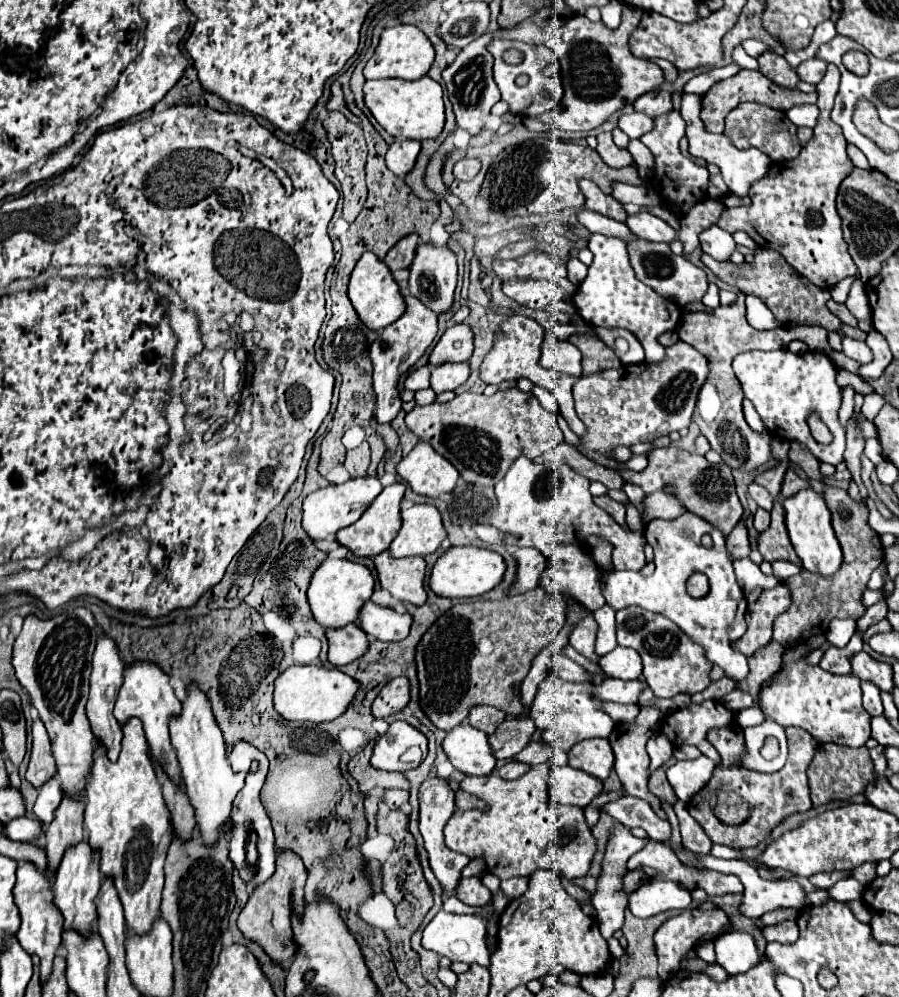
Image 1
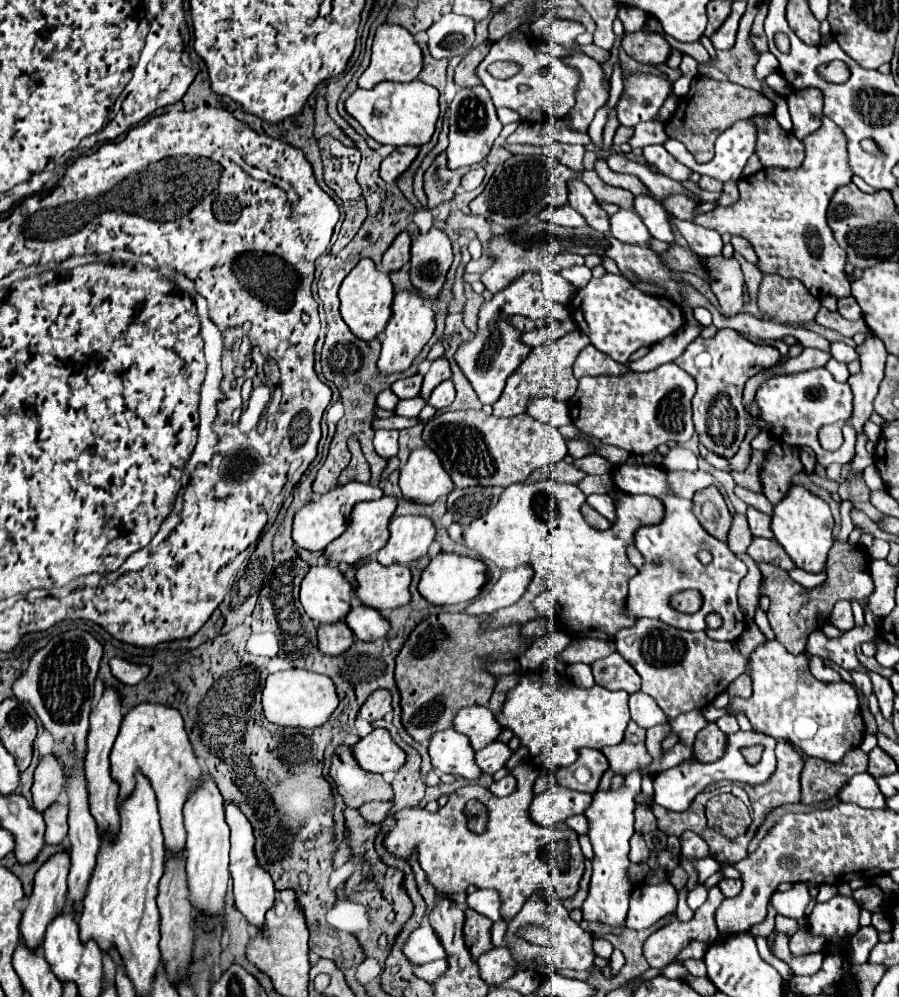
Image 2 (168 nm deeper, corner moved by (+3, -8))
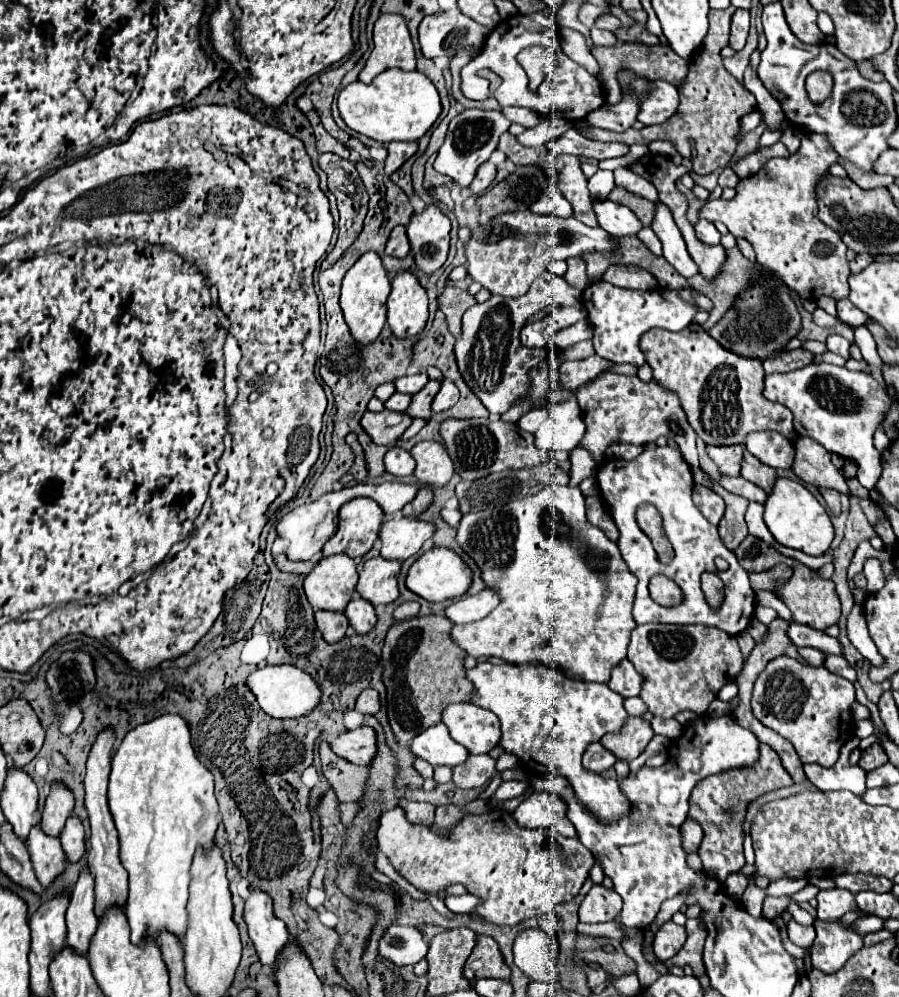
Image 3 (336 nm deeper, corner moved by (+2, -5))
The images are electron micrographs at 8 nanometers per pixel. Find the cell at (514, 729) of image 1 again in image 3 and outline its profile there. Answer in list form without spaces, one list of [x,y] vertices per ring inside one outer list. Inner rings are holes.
[[[471,755],[469,761],[453,767],[453,783],[463,789],[481,787],[497,773],[495,763],[491,755]]]

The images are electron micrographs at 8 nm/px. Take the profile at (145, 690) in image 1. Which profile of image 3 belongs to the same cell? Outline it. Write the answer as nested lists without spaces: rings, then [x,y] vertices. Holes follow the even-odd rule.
[[[165,713],[123,737],[111,763],[109,809],[119,831],[121,863],[129,871],[125,915],[131,925],[131,941],[139,943],[145,931],[157,939],[163,929],[183,937],[189,867],[197,845],[213,843],[219,807],[213,795],[213,775],[197,759],[181,715]]]

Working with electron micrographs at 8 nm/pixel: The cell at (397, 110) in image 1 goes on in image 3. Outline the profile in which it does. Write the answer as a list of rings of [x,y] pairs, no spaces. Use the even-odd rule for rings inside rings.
[[[387,69],[369,85],[355,81],[339,93],[341,119],[357,133],[375,141],[419,141],[441,115],[441,99],[437,87],[419,71]]]

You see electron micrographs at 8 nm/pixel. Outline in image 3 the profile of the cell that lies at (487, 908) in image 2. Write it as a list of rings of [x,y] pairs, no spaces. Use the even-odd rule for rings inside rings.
[[[467,893],[467,895],[461,895],[461,897],[451,897],[447,895],[445,897],[445,905],[453,911],[453,913],[469,913],[469,911],[475,911],[479,905],[481,905],[481,899]]]

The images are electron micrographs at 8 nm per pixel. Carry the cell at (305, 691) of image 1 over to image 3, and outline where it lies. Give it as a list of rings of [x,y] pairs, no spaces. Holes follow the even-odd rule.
[[[267,665],[249,675],[249,687],[257,697],[261,709],[277,719],[303,717],[313,713],[321,703],[321,687],[319,683],[295,665]]]

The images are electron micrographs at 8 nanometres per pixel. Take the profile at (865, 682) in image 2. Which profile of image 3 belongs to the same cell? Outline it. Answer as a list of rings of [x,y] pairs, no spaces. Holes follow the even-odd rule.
[[[827,655],[827,657],[825,657],[825,667],[827,667],[829,671],[833,671],[835,675],[841,675],[841,677],[845,677],[845,679],[849,679],[849,681],[855,681],[855,679],[857,679],[855,667],[851,667],[851,665],[847,663],[847,659],[841,657],[841,655]]]

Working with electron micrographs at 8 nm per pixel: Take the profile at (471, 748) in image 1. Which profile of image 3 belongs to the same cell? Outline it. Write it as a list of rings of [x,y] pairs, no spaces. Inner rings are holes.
[[[437,723],[425,729],[421,735],[417,735],[411,741],[411,751],[417,757],[427,759],[435,767],[437,765],[457,767],[461,765],[461,761],[467,761],[469,757],[469,751],[457,741],[453,741],[453,737],[449,735],[449,729],[443,723]]]

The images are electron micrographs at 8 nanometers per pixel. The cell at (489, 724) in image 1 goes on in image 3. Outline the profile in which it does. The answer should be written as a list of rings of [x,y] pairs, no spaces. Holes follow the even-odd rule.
[[[453,703],[443,711],[443,723],[451,737],[469,749],[471,755],[489,753],[501,739],[497,717],[473,703]]]

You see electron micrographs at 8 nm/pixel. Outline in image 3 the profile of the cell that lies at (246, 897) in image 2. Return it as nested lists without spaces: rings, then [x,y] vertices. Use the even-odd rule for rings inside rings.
[[[247,887],[245,923],[261,963],[273,971],[277,951],[289,941],[287,927],[273,913],[273,899],[259,887]]]

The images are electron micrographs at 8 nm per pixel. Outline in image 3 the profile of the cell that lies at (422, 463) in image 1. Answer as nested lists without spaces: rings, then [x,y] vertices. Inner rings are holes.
[[[421,441],[411,449],[417,463],[415,479],[427,487],[443,487],[453,477],[453,463],[445,453],[445,447],[437,441]]]

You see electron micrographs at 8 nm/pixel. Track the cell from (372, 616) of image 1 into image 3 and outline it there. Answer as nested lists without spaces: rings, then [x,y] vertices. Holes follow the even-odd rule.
[[[353,599],[347,607],[345,607],[345,615],[351,623],[351,627],[357,631],[357,633],[369,633],[375,623],[377,623],[377,615],[375,615],[375,609],[369,601],[365,599]]]

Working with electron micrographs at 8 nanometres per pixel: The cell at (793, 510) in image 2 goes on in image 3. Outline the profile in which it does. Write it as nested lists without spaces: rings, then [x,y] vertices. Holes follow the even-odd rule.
[[[785,477],[775,483],[771,495],[765,501],[765,525],[781,545],[799,549],[807,555],[825,555],[835,537],[827,509],[799,481]]]

